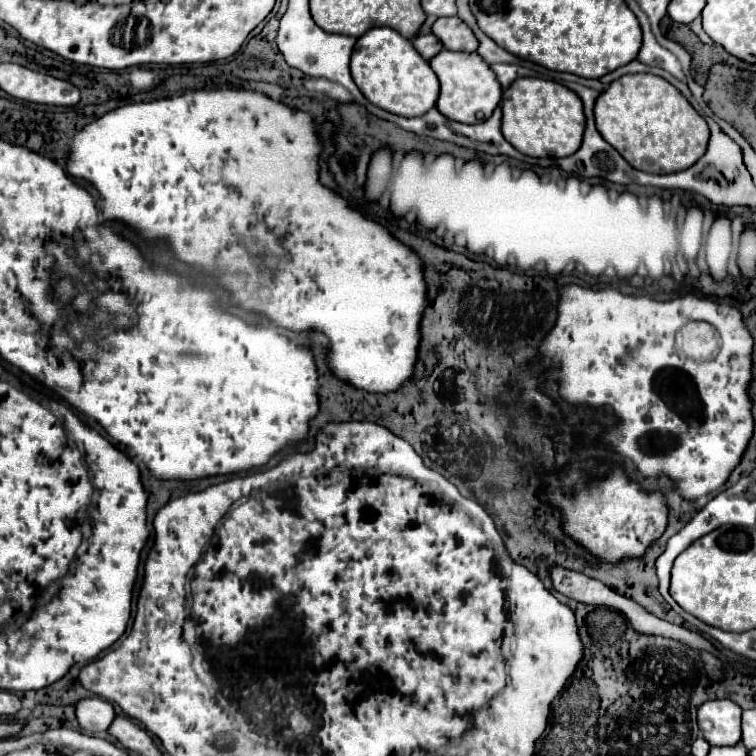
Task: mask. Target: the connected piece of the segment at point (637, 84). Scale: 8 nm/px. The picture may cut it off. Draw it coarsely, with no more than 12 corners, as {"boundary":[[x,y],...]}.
{"boundary":[[616,79],[600,135],[638,171],[676,173],[708,147],[704,117],[666,79]]}

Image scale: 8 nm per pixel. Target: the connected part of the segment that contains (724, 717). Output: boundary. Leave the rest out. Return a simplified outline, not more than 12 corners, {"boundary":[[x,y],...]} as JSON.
{"boundary":[[730,699],[706,701],[698,727],[710,745],[738,743],[742,709]]}

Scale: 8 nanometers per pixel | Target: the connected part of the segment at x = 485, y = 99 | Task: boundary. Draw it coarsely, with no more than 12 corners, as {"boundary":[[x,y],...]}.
{"boundary":[[444,49],[430,59],[436,107],[452,121],[488,119],[502,99],[478,53]]}

